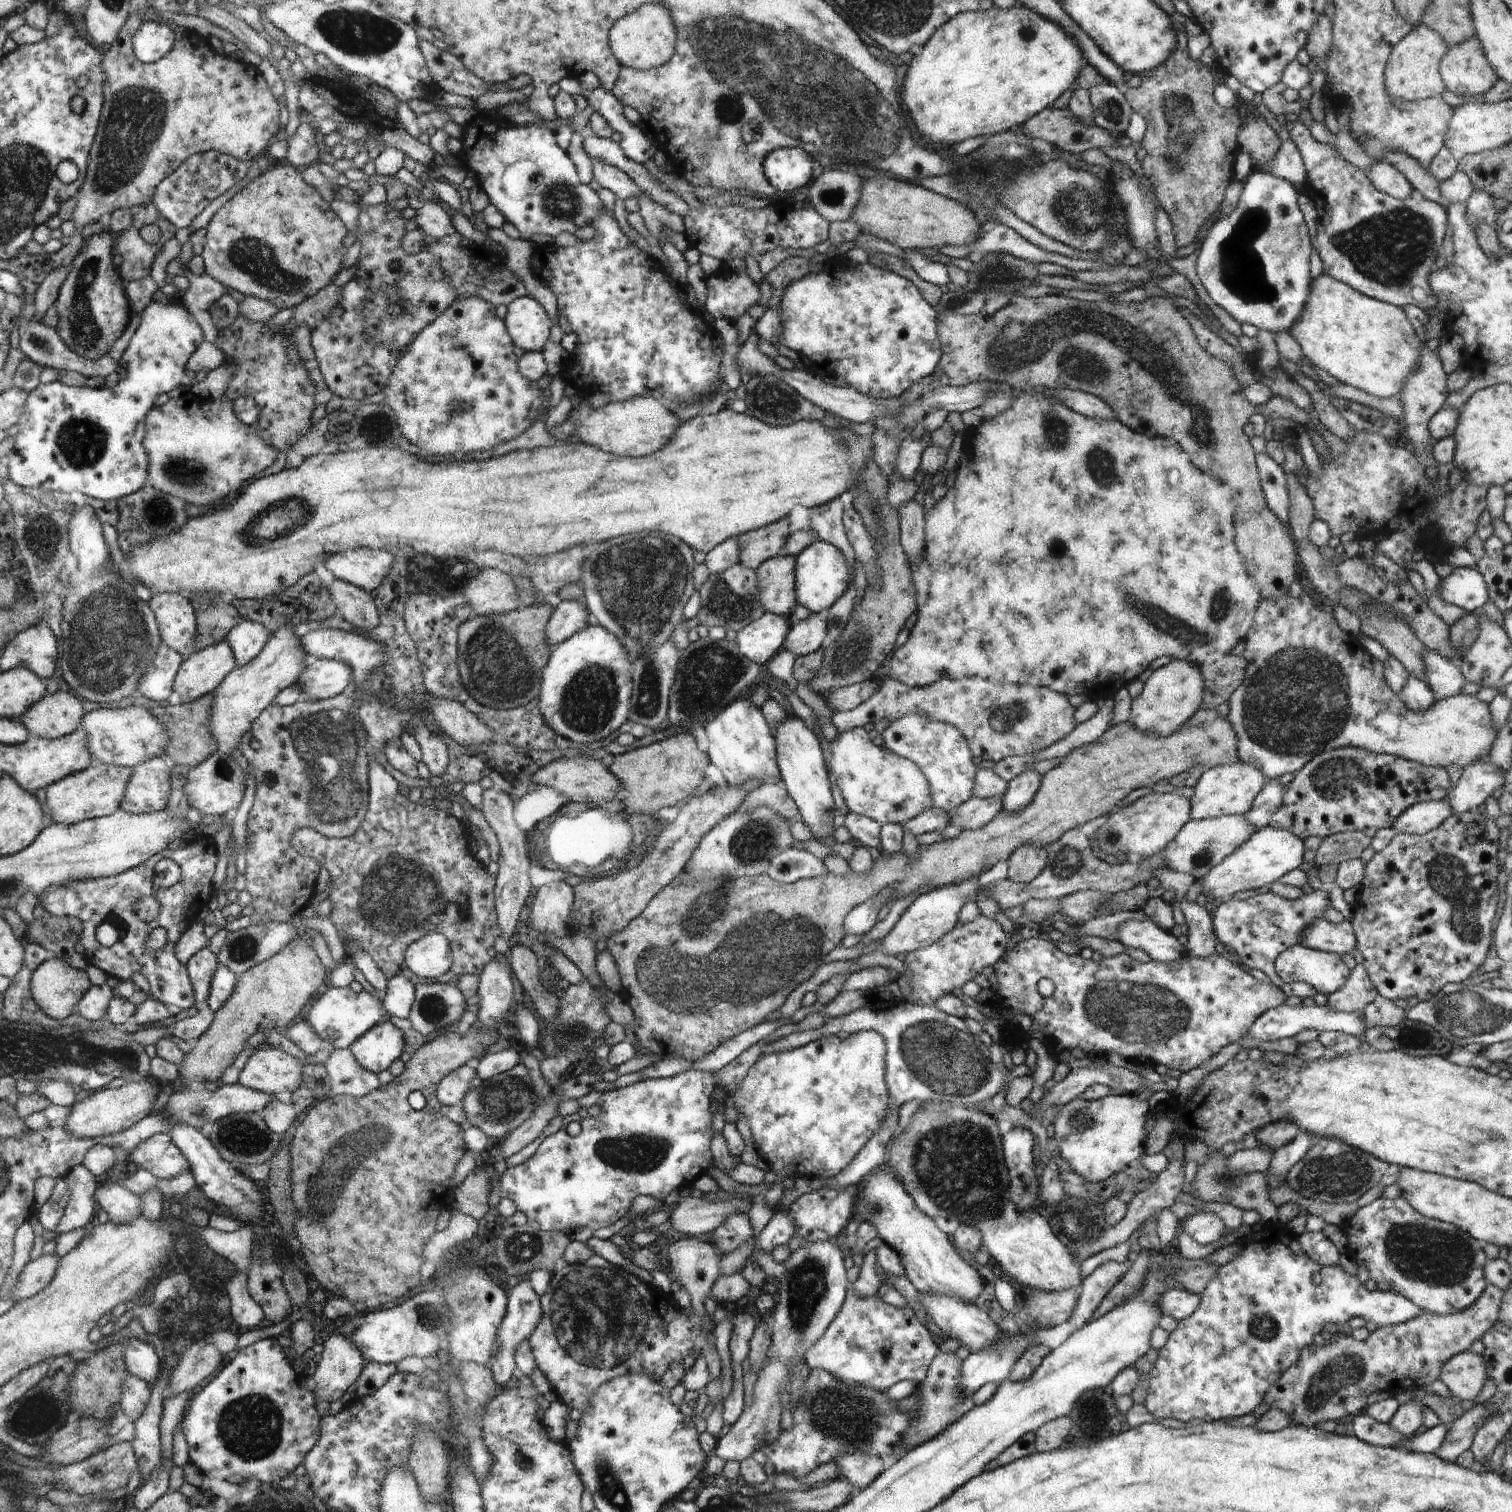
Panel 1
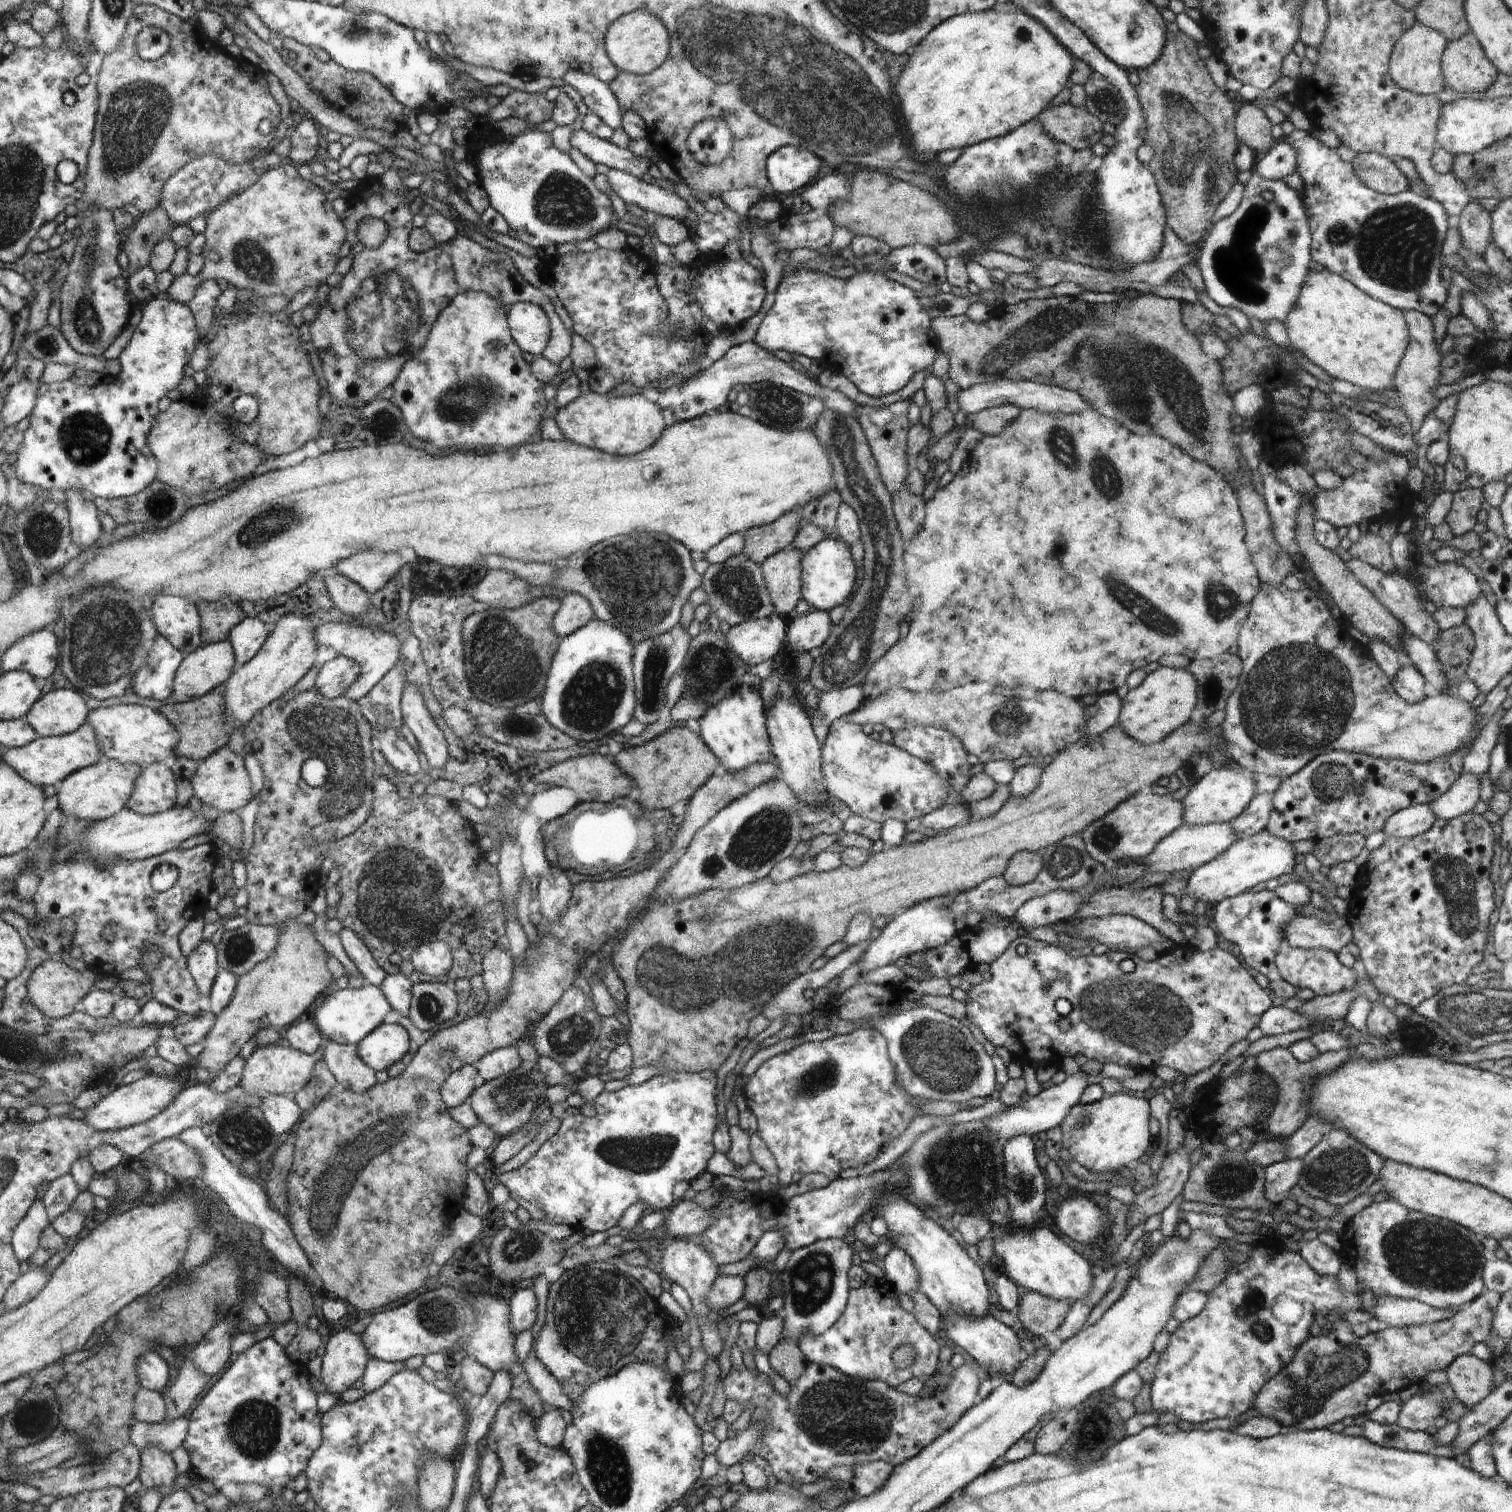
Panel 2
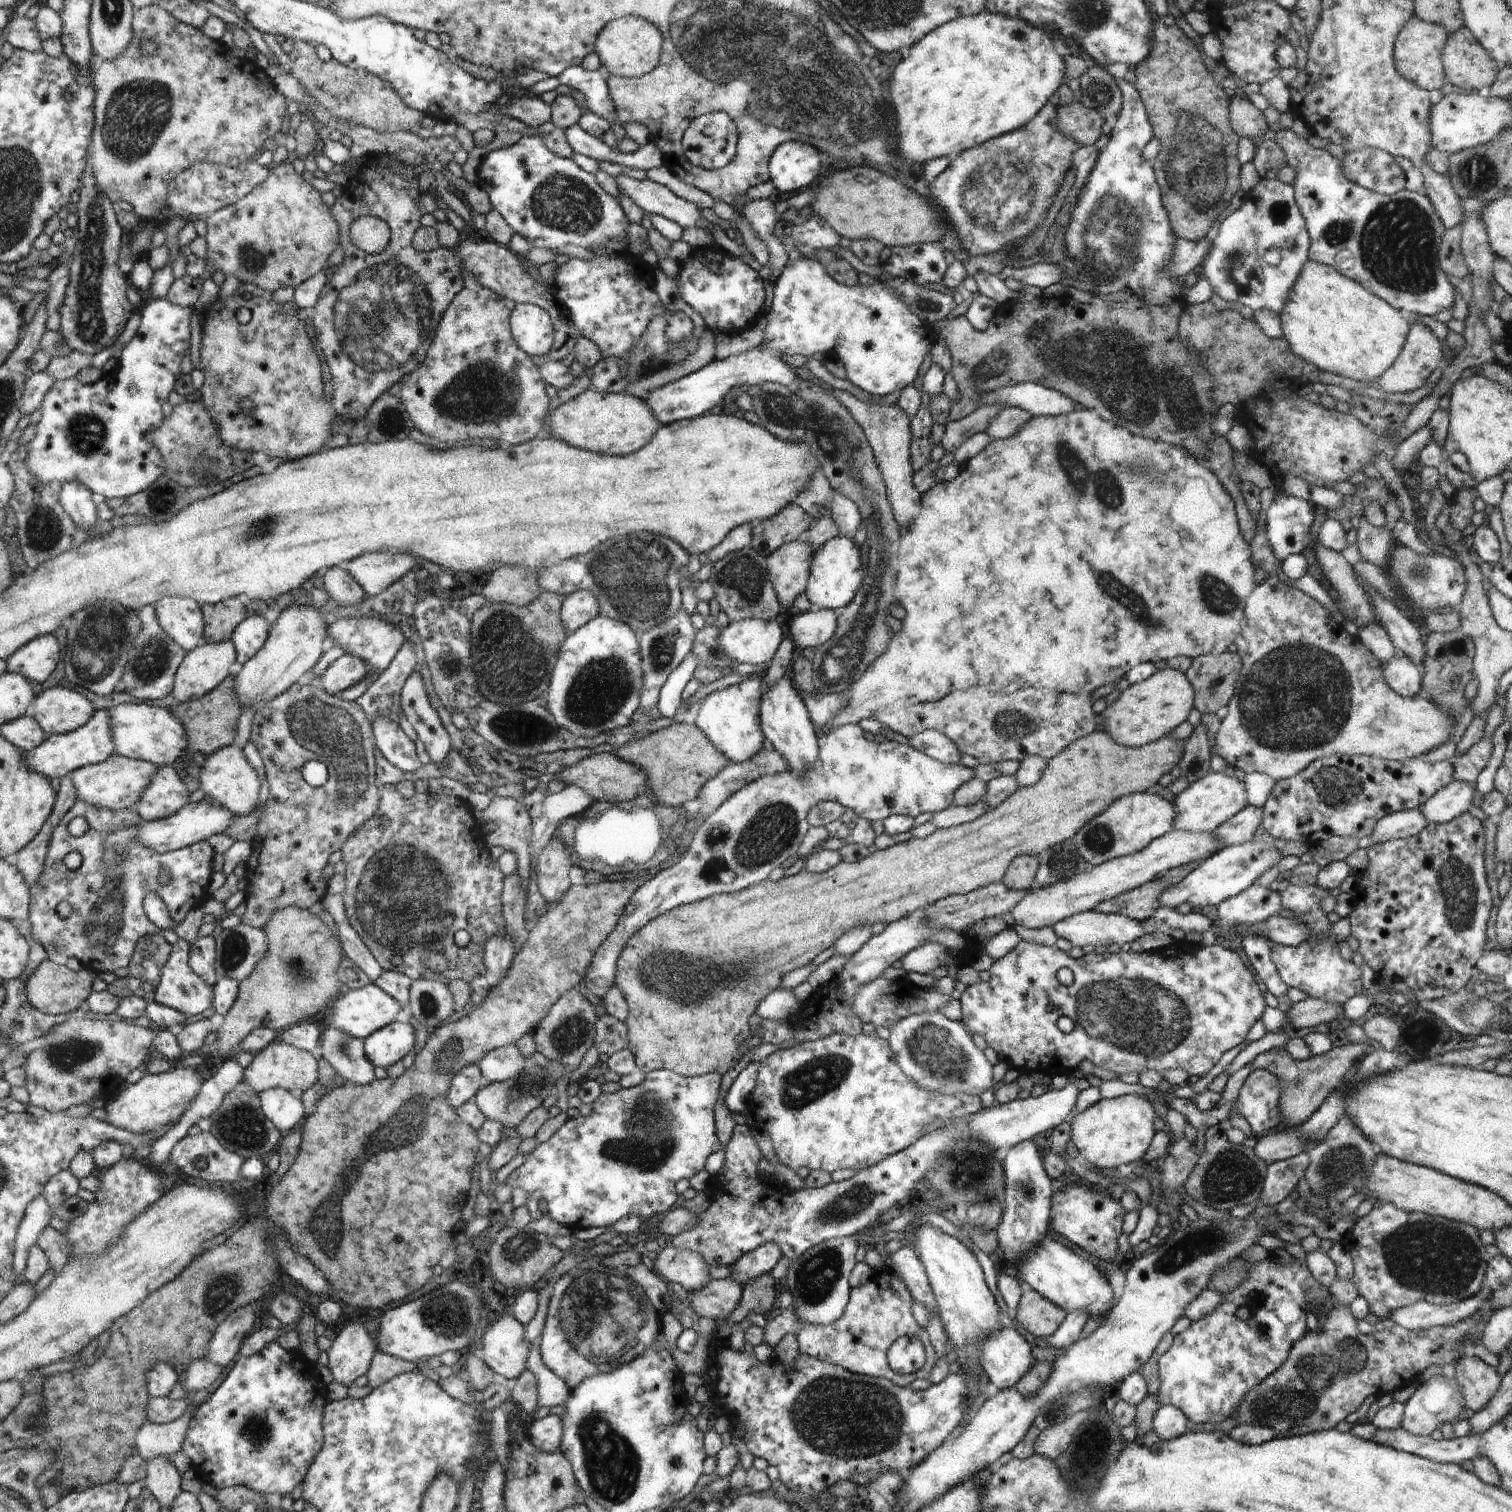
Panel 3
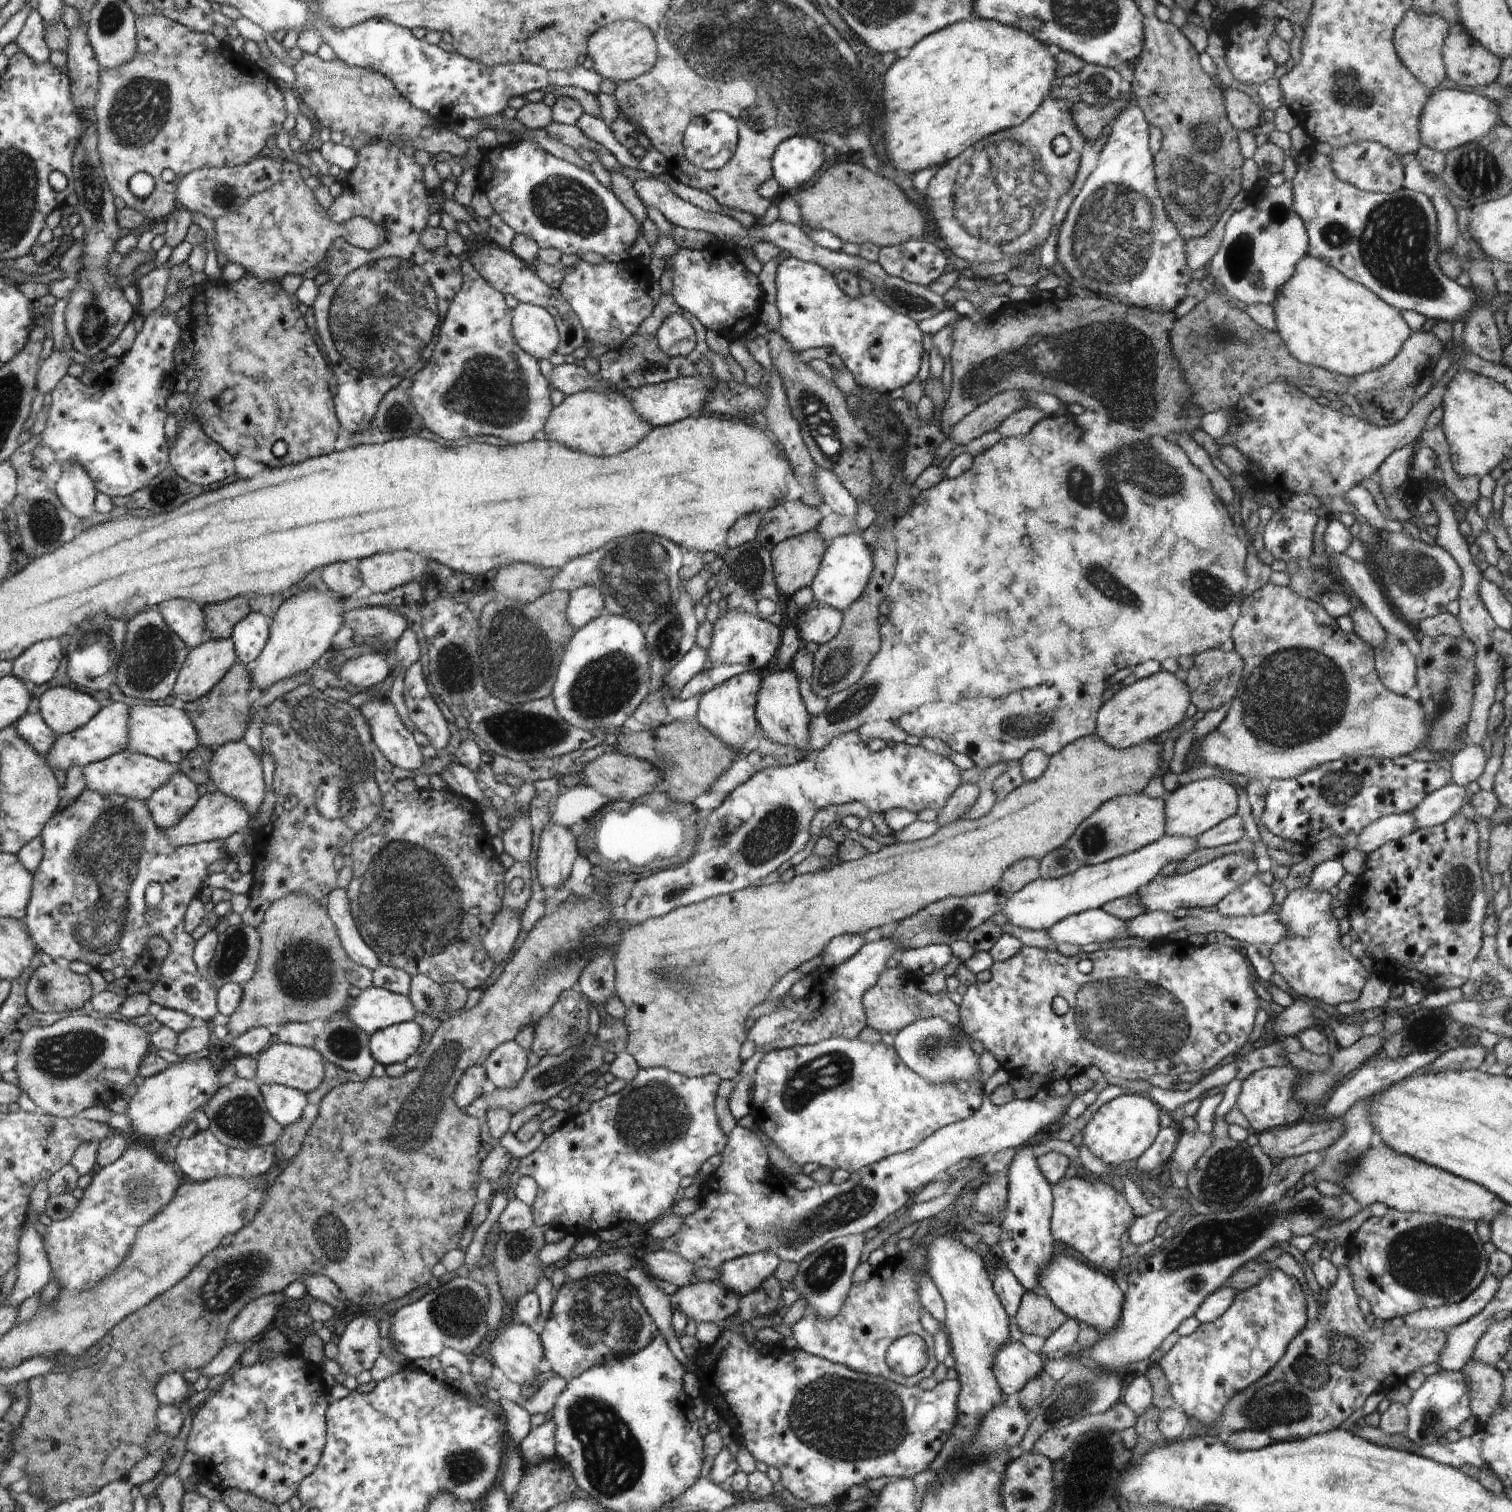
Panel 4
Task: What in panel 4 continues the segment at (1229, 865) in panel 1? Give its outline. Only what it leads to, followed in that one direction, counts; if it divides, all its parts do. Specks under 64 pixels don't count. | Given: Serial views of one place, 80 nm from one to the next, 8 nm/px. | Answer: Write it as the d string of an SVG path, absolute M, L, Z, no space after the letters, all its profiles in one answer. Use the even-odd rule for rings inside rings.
M1234 853L1214 859L1194 870L1172 873L1165 877L1158 875L1136 891L1139 905L1145 913L1160 911L1168 914L1177 908L1214 908L1228 893L1256 875L1257 870L1254 854Z

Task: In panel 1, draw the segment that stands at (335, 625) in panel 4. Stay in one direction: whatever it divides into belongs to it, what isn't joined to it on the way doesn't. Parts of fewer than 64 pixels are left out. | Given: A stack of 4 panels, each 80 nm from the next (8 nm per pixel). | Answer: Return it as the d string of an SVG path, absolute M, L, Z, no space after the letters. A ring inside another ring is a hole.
M286 623L281 626L267 641L260 654L253 658L244 666L236 666L223 682L219 684L214 692L215 696L214 712L211 716L211 727L219 740L218 750L224 754L230 753L240 744L242 736L250 730L258 714L272 704L276 694L288 686L292 686L300 674L302 668L307 668L302 664L302 658L306 660L306 651L301 643L301 634L304 630L293 628Z

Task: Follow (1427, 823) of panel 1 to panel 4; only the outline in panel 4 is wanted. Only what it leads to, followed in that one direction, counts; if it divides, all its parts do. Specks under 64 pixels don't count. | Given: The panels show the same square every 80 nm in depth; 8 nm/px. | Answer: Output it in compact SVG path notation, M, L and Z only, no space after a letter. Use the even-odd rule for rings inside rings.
M1412 813L1381 816L1359 832L1356 849L1367 856L1368 853L1380 848L1383 844L1398 840L1414 829L1416 829L1415 819Z

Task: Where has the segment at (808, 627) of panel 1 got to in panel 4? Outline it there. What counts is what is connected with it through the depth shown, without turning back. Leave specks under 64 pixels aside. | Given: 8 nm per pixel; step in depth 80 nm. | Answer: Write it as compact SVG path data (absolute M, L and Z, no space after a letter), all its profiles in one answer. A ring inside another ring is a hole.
M813 604L800 612L796 626L803 644L824 644L832 640L843 623L843 611L825 604Z

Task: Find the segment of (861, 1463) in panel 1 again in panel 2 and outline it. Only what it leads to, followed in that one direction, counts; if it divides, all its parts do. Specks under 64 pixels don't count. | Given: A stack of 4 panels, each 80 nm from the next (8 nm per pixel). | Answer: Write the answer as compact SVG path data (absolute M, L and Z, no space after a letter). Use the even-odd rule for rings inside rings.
M884 1461L861 1464L854 1468L854 1479L851 1482L852 1491L862 1497L872 1496L886 1484L893 1473L894 1467Z

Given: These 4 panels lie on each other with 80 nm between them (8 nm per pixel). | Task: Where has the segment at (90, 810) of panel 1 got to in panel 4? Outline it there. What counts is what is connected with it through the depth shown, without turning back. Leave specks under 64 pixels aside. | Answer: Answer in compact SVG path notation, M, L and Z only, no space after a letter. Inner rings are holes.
M131 751L119 752L103 761L92 763L85 768L86 778L89 782L89 789L111 795L118 793L124 798L135 798L149 801L160 787L164 787L175 773L180 772L181 766L178 763L160 760L159 758Z

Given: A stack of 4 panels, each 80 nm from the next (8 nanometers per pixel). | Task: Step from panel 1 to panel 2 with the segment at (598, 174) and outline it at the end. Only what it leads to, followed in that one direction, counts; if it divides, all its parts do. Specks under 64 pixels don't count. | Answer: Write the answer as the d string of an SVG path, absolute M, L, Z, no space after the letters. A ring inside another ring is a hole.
M611 169L605 175L610 186L612 186L612 190L625 203L636 204L642 210L656 212L660 216L682 221L686 225L691 223L688 216L692 209L675 192L665 190L656 184L645 182L620 169Z

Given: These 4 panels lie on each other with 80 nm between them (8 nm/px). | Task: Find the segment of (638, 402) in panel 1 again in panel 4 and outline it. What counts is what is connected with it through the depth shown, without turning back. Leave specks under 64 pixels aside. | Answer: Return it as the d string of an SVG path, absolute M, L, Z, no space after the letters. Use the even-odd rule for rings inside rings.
M585 390L568 395L561 404L555 406L544 432L548 440L559 442L569 449L597 457L609 457L635 447L651 429L652 426L636 414L631 402L625 396L614 392L605 395Z

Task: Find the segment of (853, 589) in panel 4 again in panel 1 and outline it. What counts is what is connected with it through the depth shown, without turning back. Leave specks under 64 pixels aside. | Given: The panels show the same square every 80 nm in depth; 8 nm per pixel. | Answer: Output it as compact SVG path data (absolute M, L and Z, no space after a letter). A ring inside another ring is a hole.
M814 540L808 548L799 552L794 560L798 603L812 613L827 611L846 592L852 582L851 570L843 552L824 540Z

